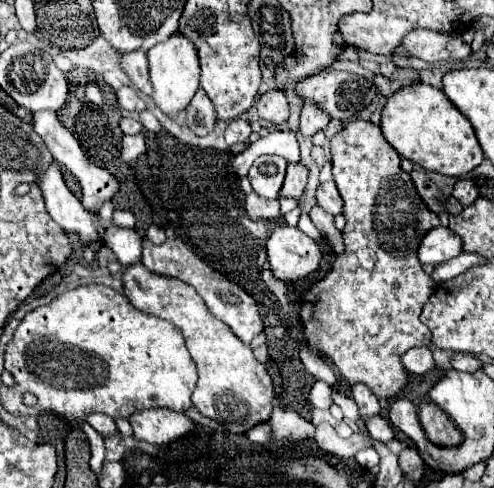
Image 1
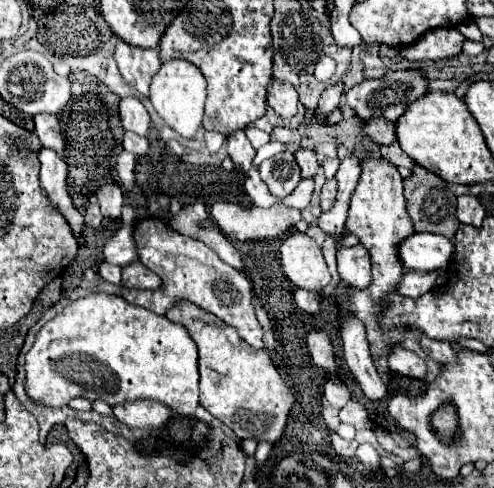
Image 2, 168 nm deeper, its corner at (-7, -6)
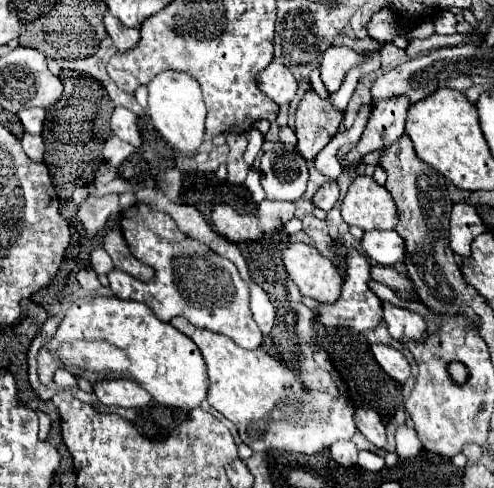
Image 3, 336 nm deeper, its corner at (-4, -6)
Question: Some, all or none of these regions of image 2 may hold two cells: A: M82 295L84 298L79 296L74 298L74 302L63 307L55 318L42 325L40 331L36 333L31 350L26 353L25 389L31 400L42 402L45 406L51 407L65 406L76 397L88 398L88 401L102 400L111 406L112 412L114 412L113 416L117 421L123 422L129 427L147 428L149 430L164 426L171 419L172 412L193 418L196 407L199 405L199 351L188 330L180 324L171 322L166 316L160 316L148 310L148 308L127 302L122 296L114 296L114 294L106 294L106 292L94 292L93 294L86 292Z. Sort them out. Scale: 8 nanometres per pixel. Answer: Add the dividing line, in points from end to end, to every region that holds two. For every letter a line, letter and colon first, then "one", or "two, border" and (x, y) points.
A: two, border (111, 406), (121, 401), (149, 398), (164, 403), (173, 411)

